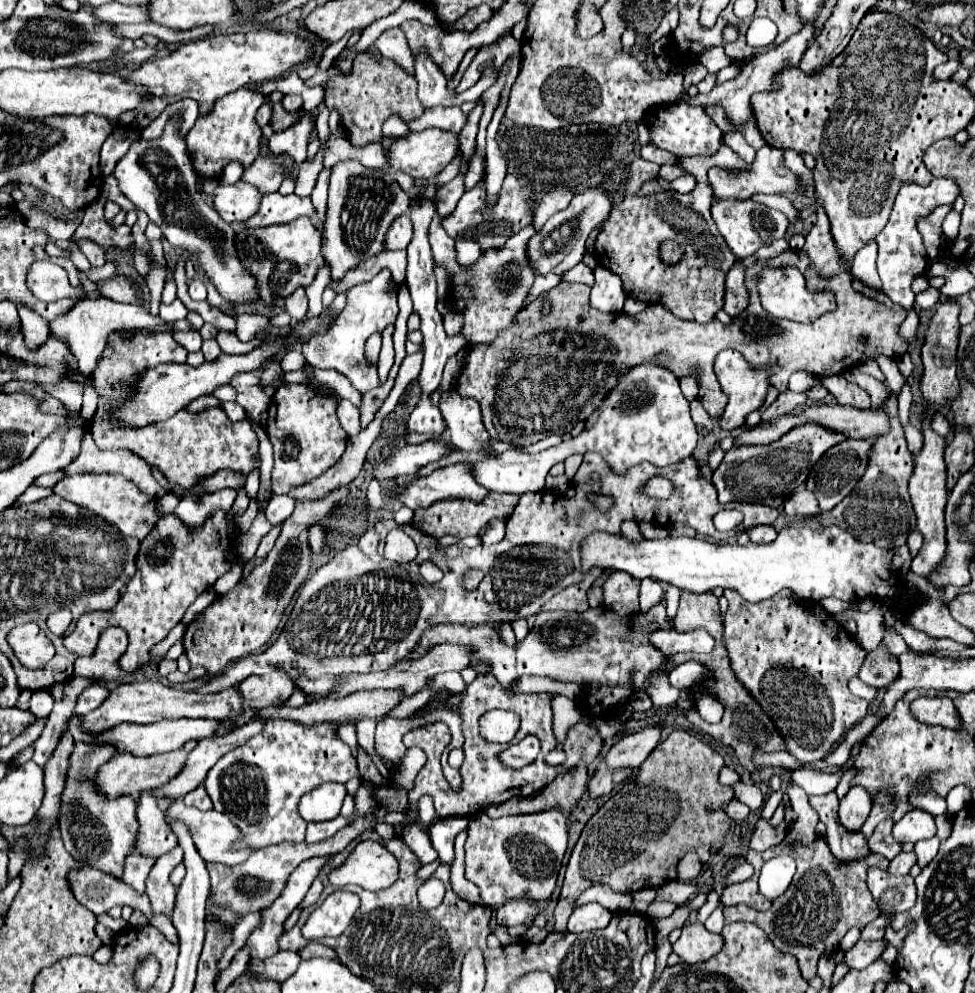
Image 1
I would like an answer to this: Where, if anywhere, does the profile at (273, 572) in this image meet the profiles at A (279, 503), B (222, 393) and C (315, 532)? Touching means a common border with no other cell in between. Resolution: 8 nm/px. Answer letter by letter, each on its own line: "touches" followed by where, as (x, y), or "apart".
A: touches (289, 516)
B: apart
C: touches (307, 536)

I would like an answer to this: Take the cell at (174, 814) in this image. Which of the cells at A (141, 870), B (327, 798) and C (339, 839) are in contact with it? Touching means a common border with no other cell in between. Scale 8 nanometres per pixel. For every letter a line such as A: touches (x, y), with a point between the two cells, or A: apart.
A: apart
B: apart
C: touches (245, 858)

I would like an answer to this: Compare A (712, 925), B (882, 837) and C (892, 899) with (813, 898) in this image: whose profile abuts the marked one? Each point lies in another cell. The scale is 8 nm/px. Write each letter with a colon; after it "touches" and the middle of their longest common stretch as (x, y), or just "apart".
A: touches (723, 912)
B: touches (881, 855)
C: touches (873, 898)

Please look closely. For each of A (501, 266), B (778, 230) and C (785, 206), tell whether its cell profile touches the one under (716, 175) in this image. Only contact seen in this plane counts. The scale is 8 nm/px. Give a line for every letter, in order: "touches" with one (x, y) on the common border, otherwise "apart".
A: apart
B: touches (732, 200)
C: touches (767, 193)

